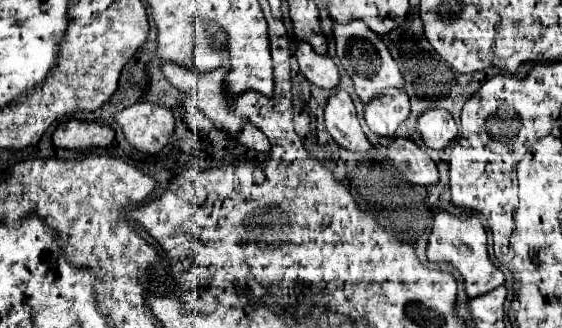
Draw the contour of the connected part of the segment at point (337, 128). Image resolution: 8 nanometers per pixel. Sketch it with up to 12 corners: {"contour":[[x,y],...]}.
{"contour":[[335,88],[323,108],[333,140],[371,152],[351,96]]}

